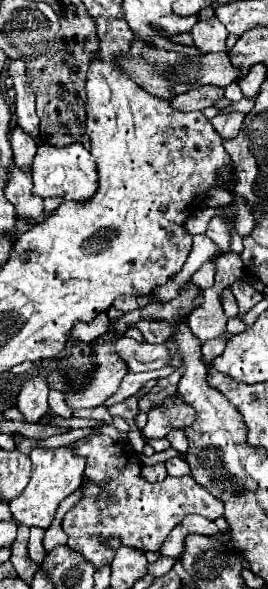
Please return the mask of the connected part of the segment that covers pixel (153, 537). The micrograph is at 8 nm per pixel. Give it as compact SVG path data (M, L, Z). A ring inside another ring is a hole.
M96 434L70 444L76 456L86 458L82 500L74 504L62 518L62 528L68 534L68 546L80 552L94 570L112 564L116 550L106 542L118 538L124 546L142 552L160 550L166 536L190 514L200 514L208 520L218 520L224 516L224 506L208 490L194 482L192 476L172 478L164 482L150 484L140 476L142 464L140 456L132 450L128 442L112 440L110 436ZM124 462L132 462L124 466Z

